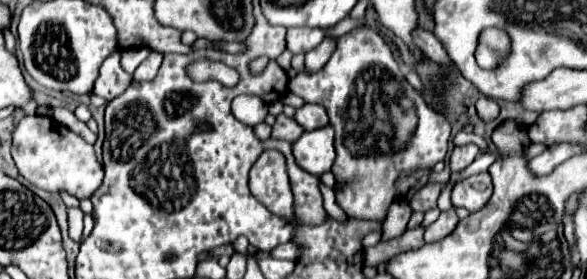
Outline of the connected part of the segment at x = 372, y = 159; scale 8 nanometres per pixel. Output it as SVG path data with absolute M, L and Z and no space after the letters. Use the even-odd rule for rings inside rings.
M358 26L358 28L350 30L348 34L340 36L336 52L326 62L326 66L310 76L296 74L290 80L290 92L298 94L300 98L304 98L310 104L318 104L318 106L326 108L330 126L336 132L336 140L334 140L336 160L332 164L332 174L334 174L336 182L342 184L342 188L334 190L336 202L352 220L358 218L358 220L372 220L372 222L382 224L386 220L390 204L394 202L394 198L398 194L396 180L400 178L400 174L402 172L412 174L420 168L432 168L436 162L444 160L444 156L448 152L450 122L446 120L446 116L432 110L422 100L418 90L414 90L404 80L404 76L400 74L398 62L392 56L390 46L384 42L384 38L376 30L372 30L368 26ZM398 88L402 90L402 94L406 98L412 100L416 116L412 112L408 112L404 106L398 106Z

